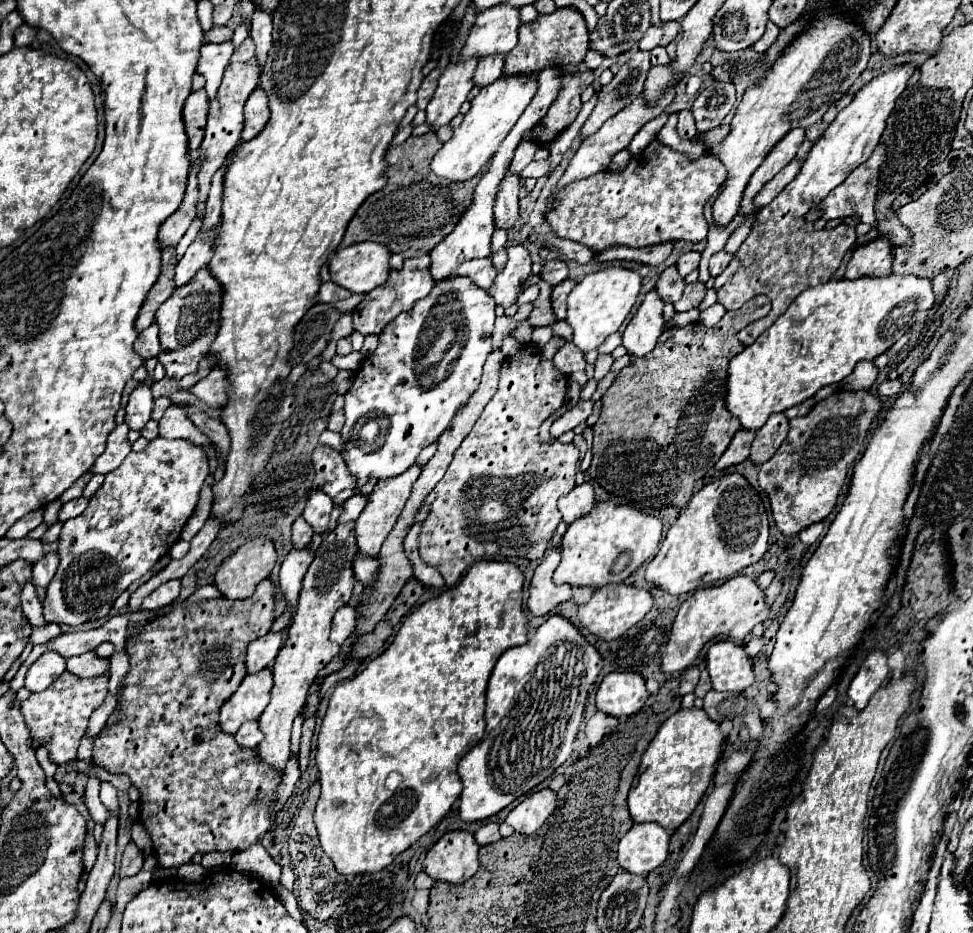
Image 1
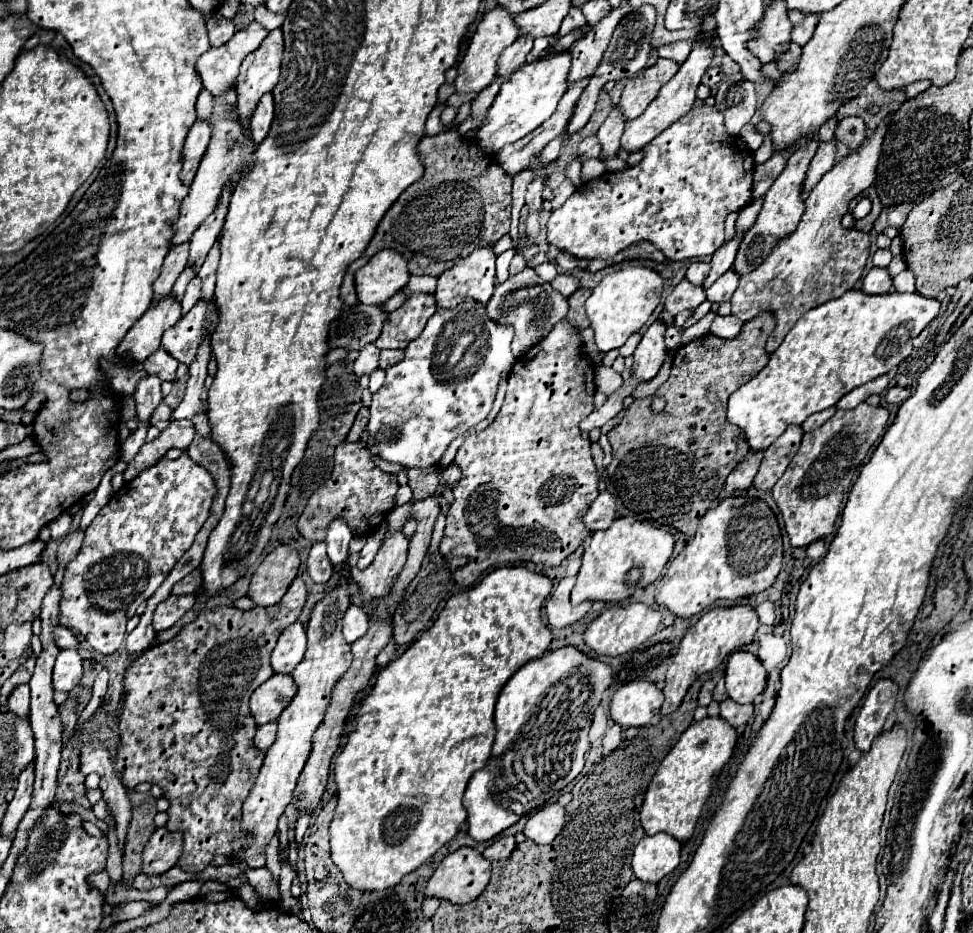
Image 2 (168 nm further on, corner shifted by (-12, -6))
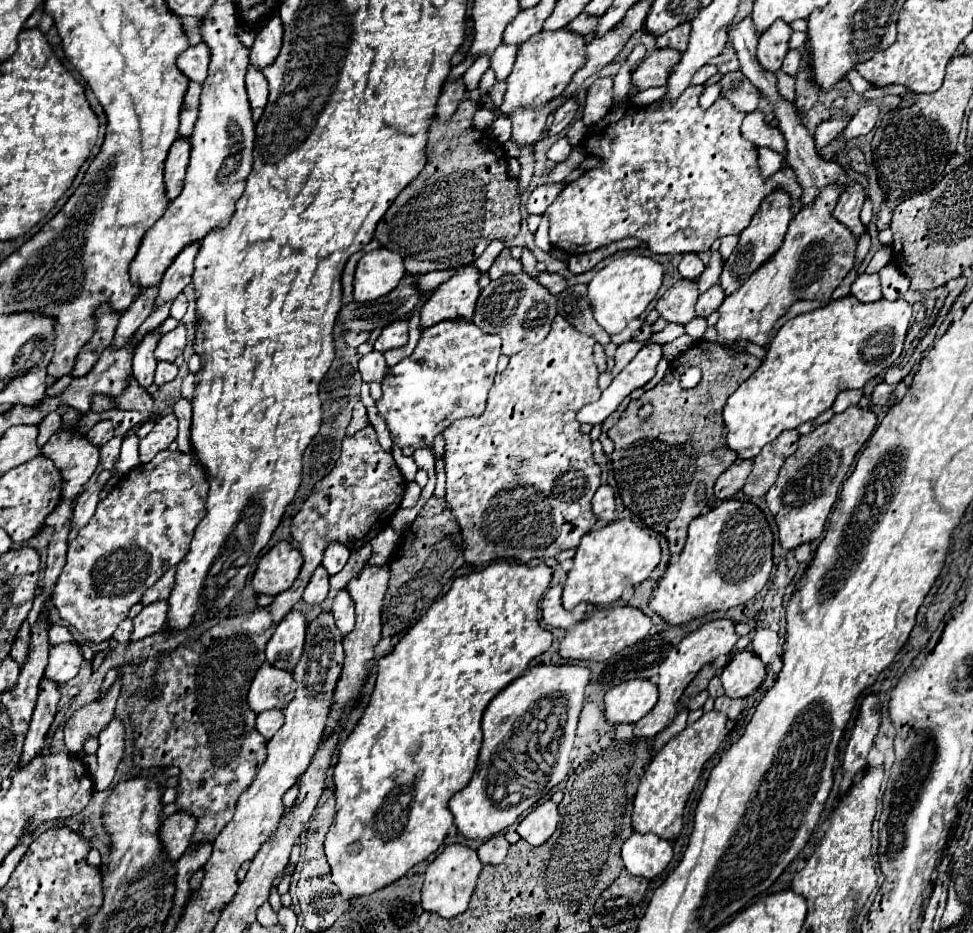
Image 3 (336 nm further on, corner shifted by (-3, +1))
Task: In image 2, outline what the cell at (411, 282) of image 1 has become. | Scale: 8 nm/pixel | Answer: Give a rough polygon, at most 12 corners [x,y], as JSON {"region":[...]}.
{"region":[[432,293],[414,295],[388,313],[380,349],[404,349],[436,313]]}

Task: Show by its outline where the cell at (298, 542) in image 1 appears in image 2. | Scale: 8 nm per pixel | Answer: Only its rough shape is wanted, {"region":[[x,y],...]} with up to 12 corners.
{"region":[[314,541],[308,553],[308,575],[316,583],[332,577],[326,543]]}

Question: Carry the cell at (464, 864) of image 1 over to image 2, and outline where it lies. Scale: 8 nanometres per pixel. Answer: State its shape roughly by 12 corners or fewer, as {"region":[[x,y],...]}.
{"region":[[472,847],[446,855],[426,895],[474,901],[490,879],[490,861]]}

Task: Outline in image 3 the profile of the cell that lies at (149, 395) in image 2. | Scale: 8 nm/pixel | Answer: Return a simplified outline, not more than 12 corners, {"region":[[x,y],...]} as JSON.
{"region":[[149,332],[133,358],[133,374],[143,388],[153,384],[153,358],[161,332]]}

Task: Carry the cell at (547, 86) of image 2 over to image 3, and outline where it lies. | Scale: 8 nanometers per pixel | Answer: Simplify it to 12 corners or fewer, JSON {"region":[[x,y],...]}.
{"region":[[543,30],[519,46],[503,116],[563,94],[585,36]]}

